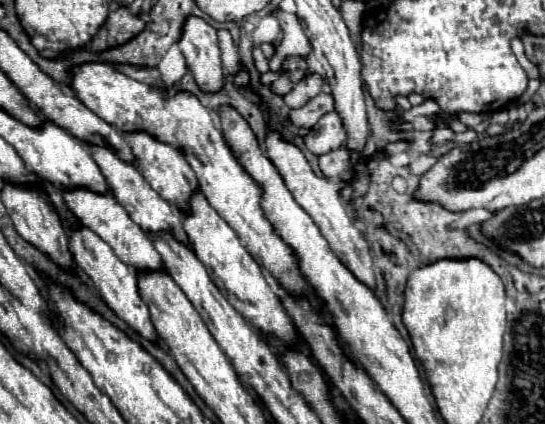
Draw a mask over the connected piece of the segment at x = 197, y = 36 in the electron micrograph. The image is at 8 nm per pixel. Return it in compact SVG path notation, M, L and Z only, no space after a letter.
M189 17L183 27L179 49L201 91L213 93L223 89L225 73L221 67L217 31L209 23L199 17Z

